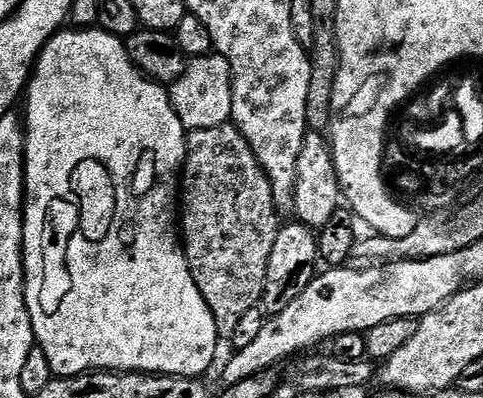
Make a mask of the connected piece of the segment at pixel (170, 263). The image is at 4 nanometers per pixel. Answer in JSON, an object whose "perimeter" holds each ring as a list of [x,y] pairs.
{"perimeter":[[[99,26],[86,28],[83,32],[69,32],[63,30],[58,32],[46,43],[45,48],[39,54],[36,63],[32,68],[32,75],[27,83],[24,93],[24,104],[26,100],[26,114],[24,113],[25,129],[25,202],[23,204],[24,228],[23,228],[23,246],[22,246],[22,265],[24,267],[25,296],[27,310],[31,314],[31,322],[34,327],[34,338],[37,347],[42,348],[53,375],[58,378],[68,376],[85,376],[91,372],[117,372],[119,374],[157,374],[160,376],[188,376],[191,378],[205,377],[205,372],[214,364],[214,355],[218,352],[218,340],[220,333],[218,323],[208,306],[208,302],[200,294],[200,290],[194,281],[192,270],[186,261],[186,250],[183,241],[180,239],[180,228],[176,223],[176,209],[180,204],[180,169],[186,163],[186,138],[188,131],[177,116],[173,103],[170,100],[169,91],[163,85],[154,80],[148,80],[130,61],[130,56],[126,52],[126,45],[123,37],[106,32]]]}

